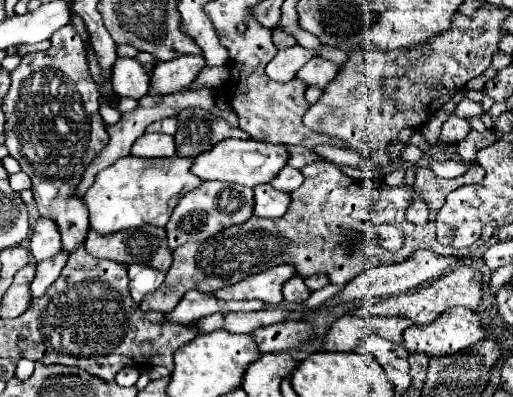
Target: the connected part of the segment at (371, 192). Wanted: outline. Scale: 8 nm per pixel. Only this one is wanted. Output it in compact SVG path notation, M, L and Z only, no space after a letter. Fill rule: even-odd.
M317 160L301 168L305 182L291 192L291 204L287 214L277 220L267 218L249 218L245 224L225 228L217 236L209 238L203 244L183 244L173 252L173 264L167 272L167 278L159 290L145 296L139 304L143 312L171 312L181 296L187 290L215 292L217 288L235 284L251 274L269 270L279 264L293 264L297 276L307 278L313 274L327 274L331 284L347 284L361 272L381 264L403 262L405 256L411 256L415 250L425 248L437 254L463 258L466 250L457 250L443 246L435 236L435 214L443 206L447 194L455 188L453 180L439 178L431 168L415 168L415 184L425 202L429 204L429 222L427 226L413 226L405 218L407 210L407 186L391 188L385 182L361 180L355 182L335 164ZM391 224L403 230L405 242L403 248L395 254L379 248L373 236L369 234L373 226Z

